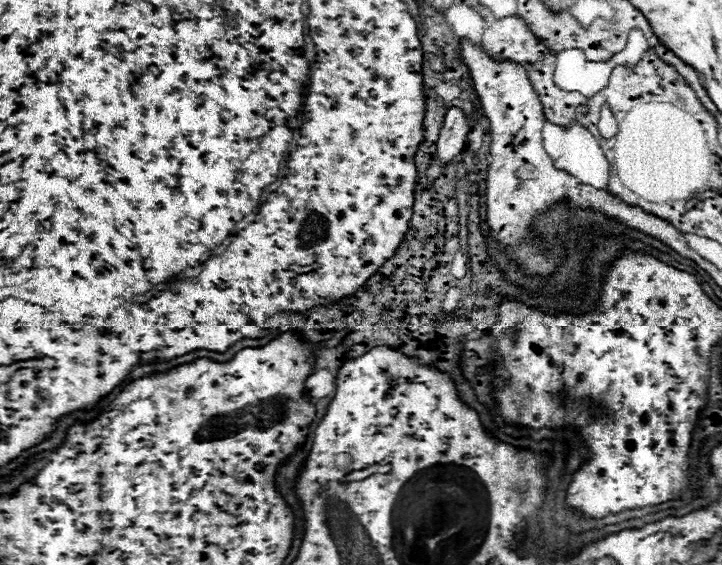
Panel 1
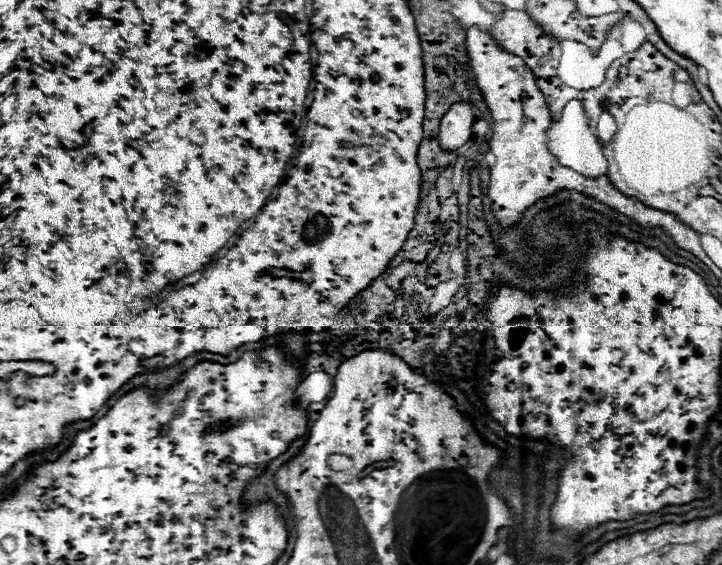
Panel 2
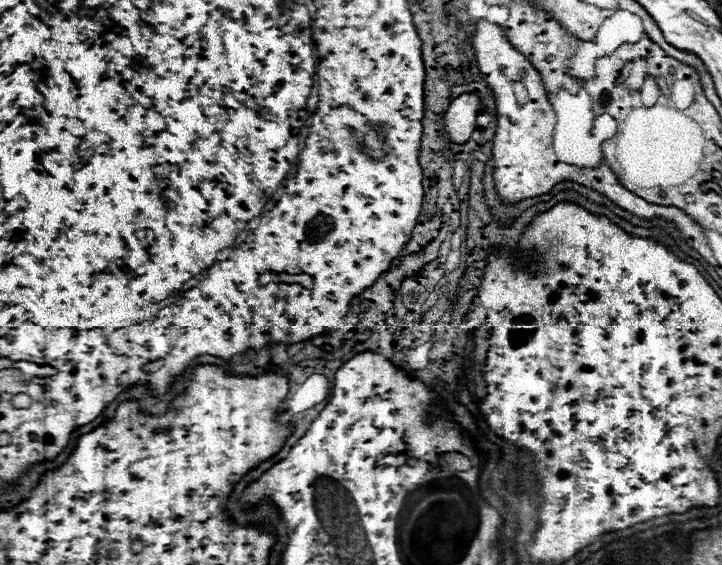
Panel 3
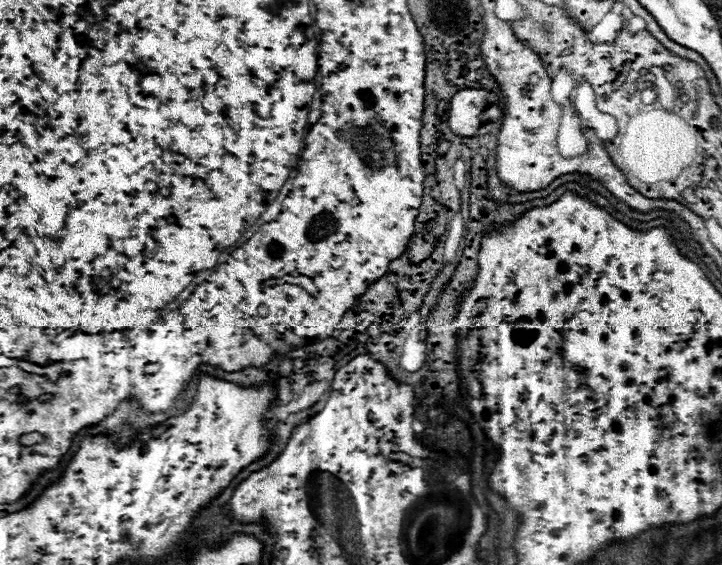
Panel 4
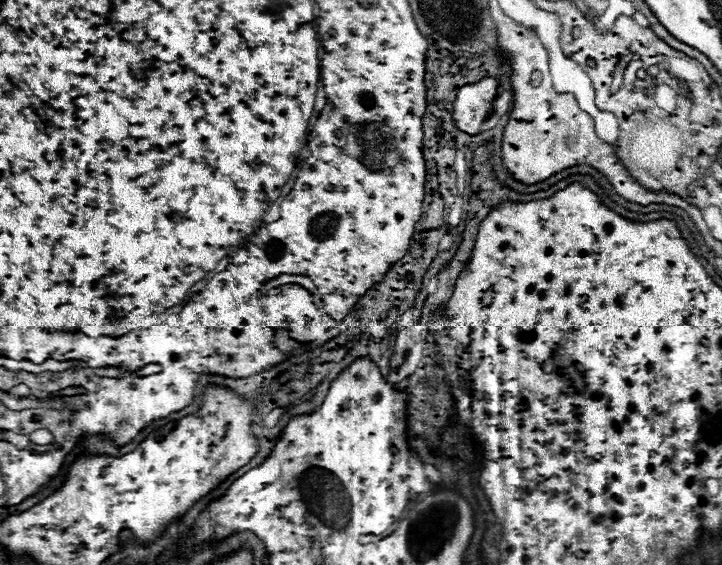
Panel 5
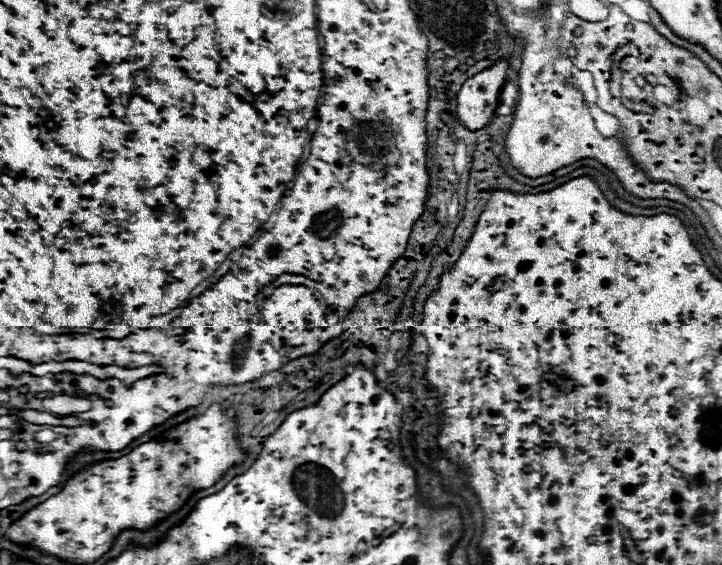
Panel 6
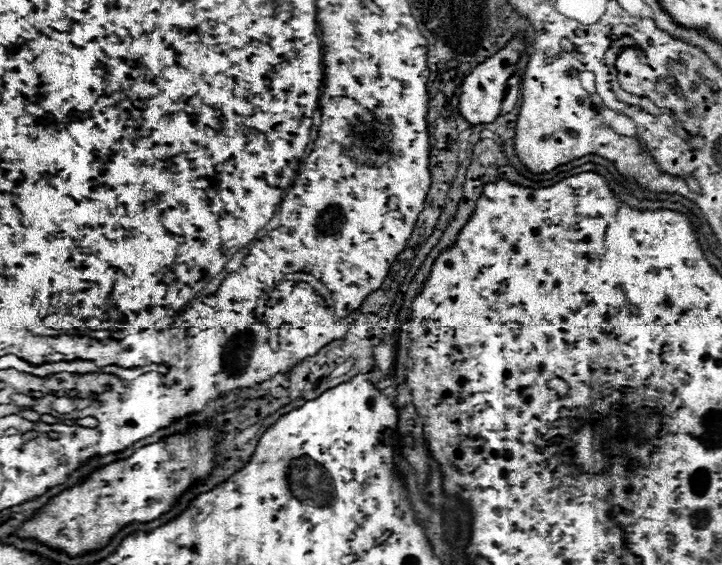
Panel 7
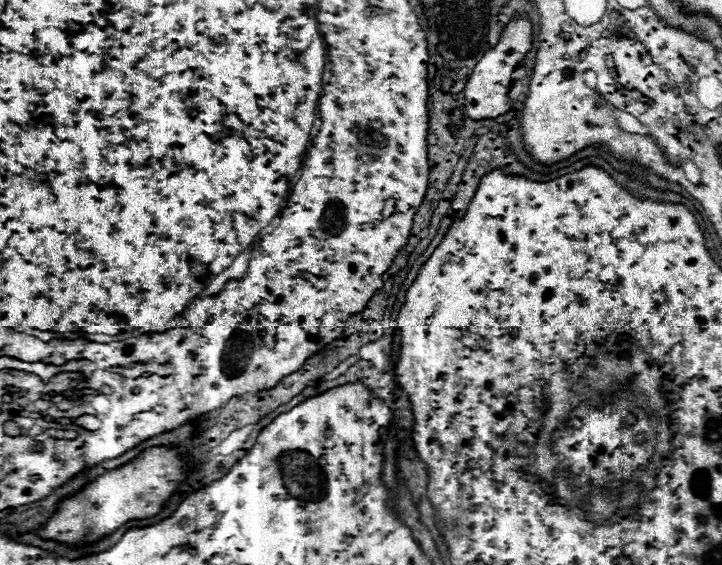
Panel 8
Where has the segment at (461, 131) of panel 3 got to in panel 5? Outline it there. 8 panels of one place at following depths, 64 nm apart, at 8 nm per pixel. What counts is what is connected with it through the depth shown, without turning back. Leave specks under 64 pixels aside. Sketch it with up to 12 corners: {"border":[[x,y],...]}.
{"border":[[484,78],[458,90],[452,120],[478,134],[494,102],[498,82]]}

